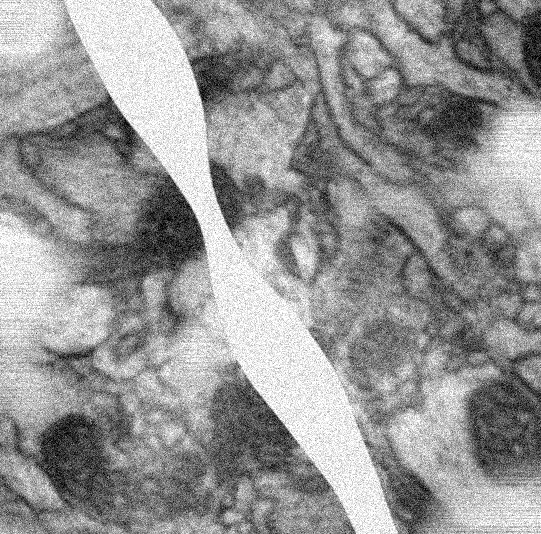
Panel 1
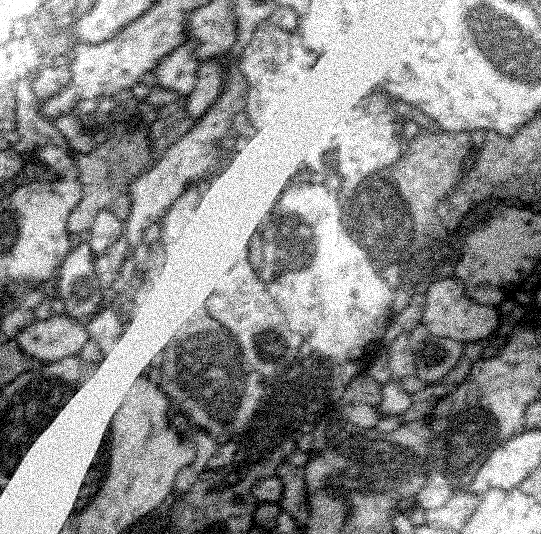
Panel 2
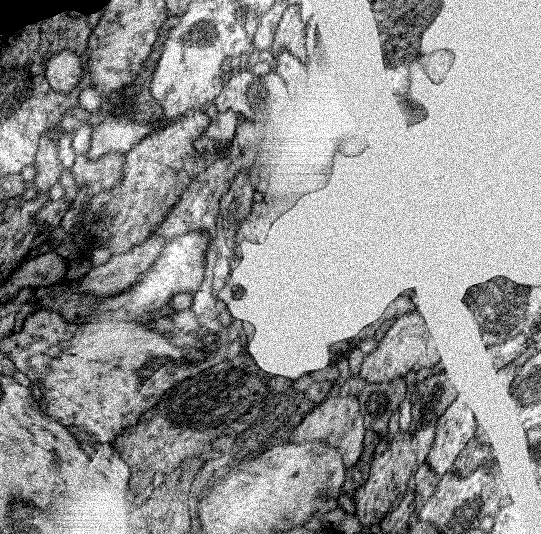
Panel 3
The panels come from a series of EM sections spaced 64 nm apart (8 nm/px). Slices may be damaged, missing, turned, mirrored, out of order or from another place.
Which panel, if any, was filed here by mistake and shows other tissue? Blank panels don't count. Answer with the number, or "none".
none

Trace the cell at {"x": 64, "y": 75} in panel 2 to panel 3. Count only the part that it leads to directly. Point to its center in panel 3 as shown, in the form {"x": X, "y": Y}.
{"x": 49, "y": 167}

